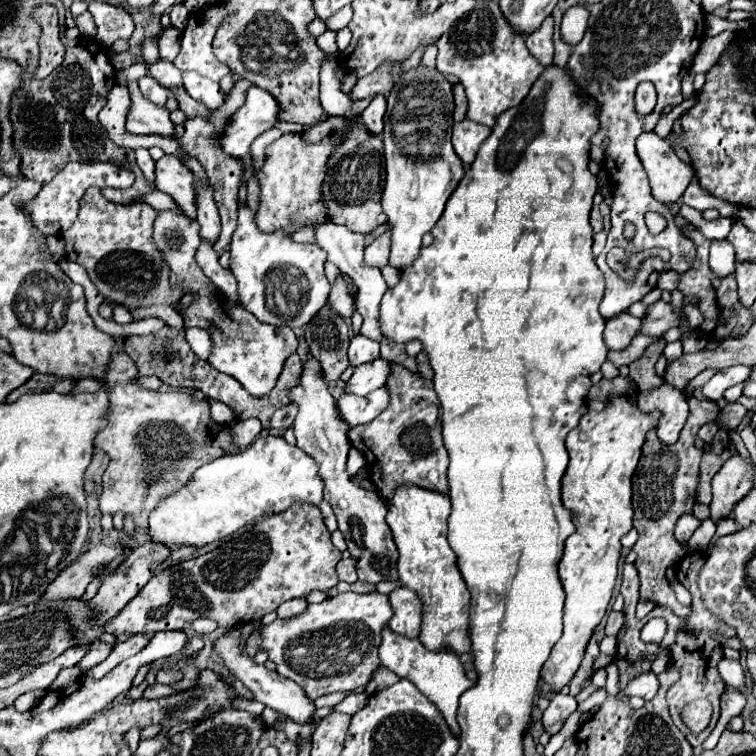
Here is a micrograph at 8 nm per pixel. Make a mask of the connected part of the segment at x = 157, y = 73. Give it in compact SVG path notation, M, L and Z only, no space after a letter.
M158 59L154 65L148 67L148 71L150 71L150 77L156 79L164 89L174 89L182 85L182 73L170 61Z

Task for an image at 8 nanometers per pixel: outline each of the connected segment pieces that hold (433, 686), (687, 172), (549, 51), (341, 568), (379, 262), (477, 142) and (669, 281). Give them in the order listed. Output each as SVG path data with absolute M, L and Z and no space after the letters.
M384 627L382 633L382 645L380 645L380 661L384 667L388 667L390 671L394 671L400 677L408 677L410 681L414 681L414 685L418 685L418 689L430 699L434 701L434 705L442 711L444 719L448 721L448 727L452 729L454 735L458 735L458 725L456 725L456 709L458 709L458 699L460 695L470 689L474 683L466 679L464 667L458 659L458 655L454 653L432 653L428 649L424 649L424 645L418 639L404 639L404 637L396 637L388 627Z
M654 131L636 139L638 157L648 173L654 199L660 203L676 203L692 179L692 167L680 161L670 143Z
M546 17L542 27L536 29L534 33L530 33L526 37L526 47L530 49L530 53L542 63L542 65L550 65L552 63L552 55L554 55L554 47L552 47L552 31L554 31L554 21L552 17Z
M348 557L348 559L340 559L340 563L336 565L336 571L338 571L338 577L340 581L346 581L346 583L354 583L358 577L356 577L356 565L354 565L354 559Z
M386 231L380 239L376 239L372 245L366 247L364 261L372 267L382 269L384 265L388 265L388 245L390 245L390 237L388 237L388 231Z
M464 119L460 123L454 123L454 131L452 131L452 143L454 143L454 151L456 155L470 165L476 157L478 147L482 145L482 141L490 135L490 127L480 125L476 121Z
M674 270L661 273L657 282L657 287L661 290L668 290L672 292L677 289L679 281L679 274Z

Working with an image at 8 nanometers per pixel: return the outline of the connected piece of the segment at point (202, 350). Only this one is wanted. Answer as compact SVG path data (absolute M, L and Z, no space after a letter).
M192 327L192 329L186 329L186 341L190 343L192 351L208 361L210 355L212 355L212 339L210 339L210 333L206 329L200 329L200 327Z

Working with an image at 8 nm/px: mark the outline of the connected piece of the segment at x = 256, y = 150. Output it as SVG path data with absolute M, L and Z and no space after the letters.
M272 128L258 136L251 145L251 154L253 161L253 176L255 176L262 167L265 159L265 150L277 139L283 135L278 128Z

